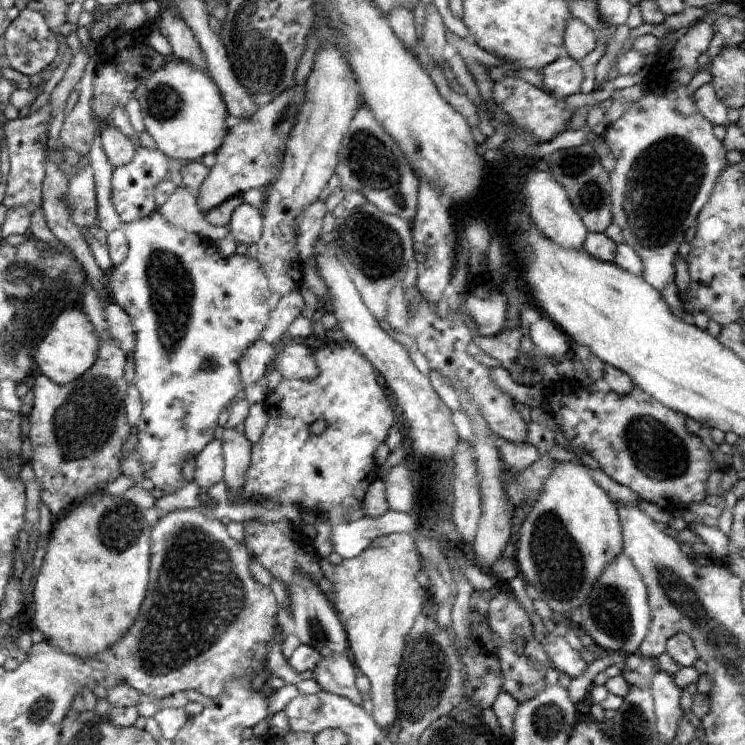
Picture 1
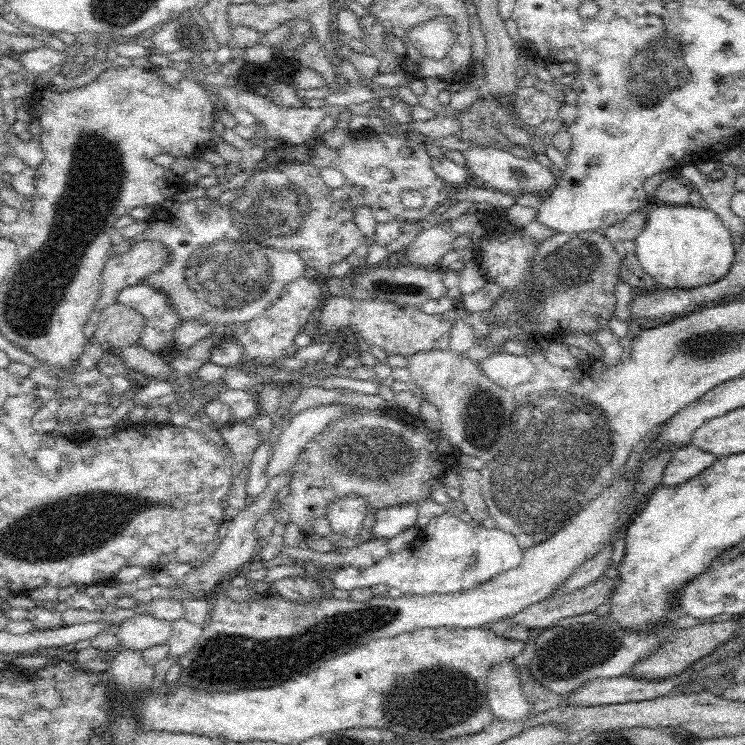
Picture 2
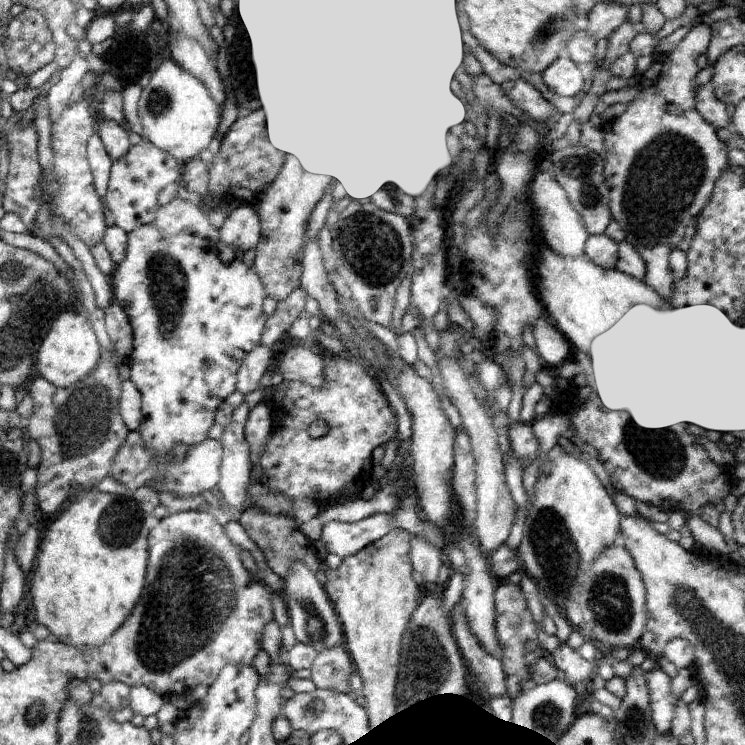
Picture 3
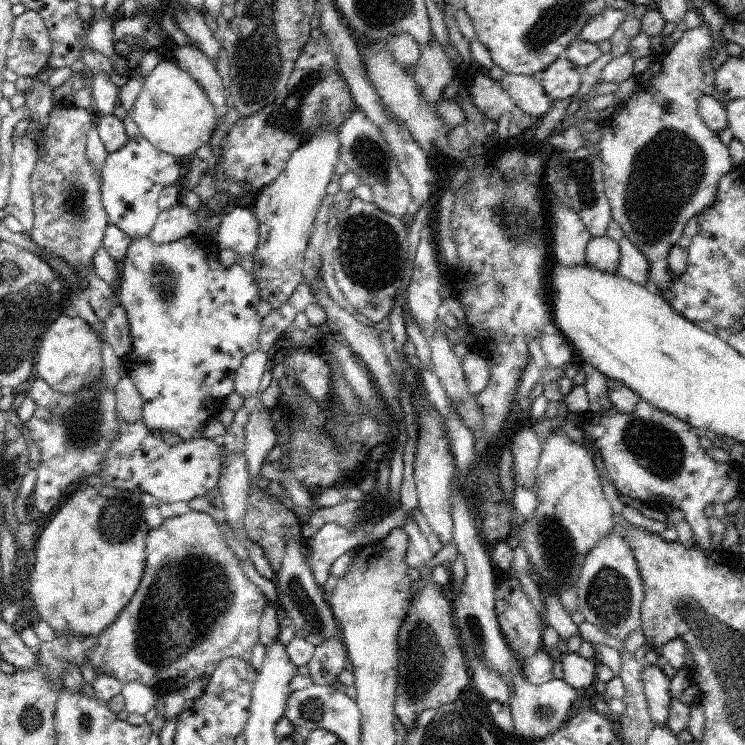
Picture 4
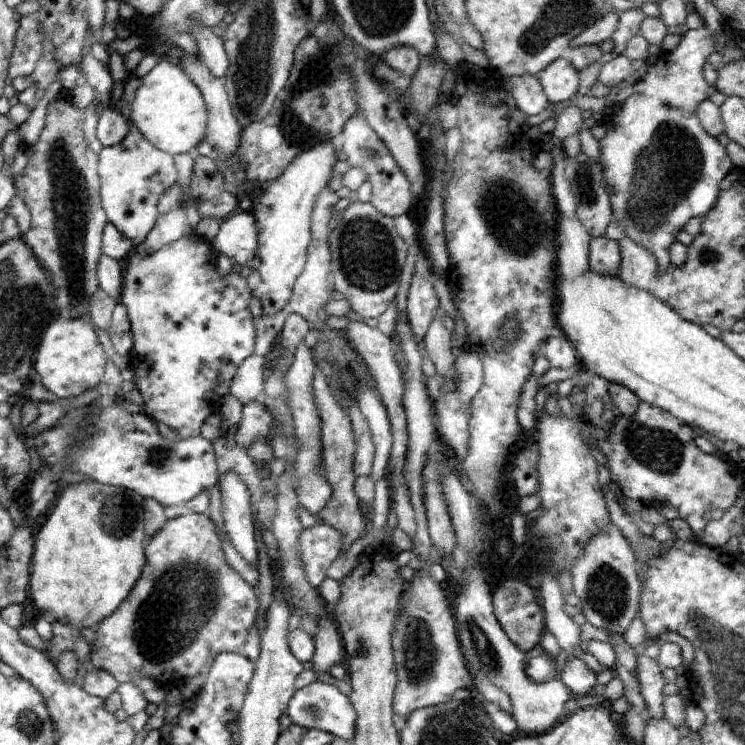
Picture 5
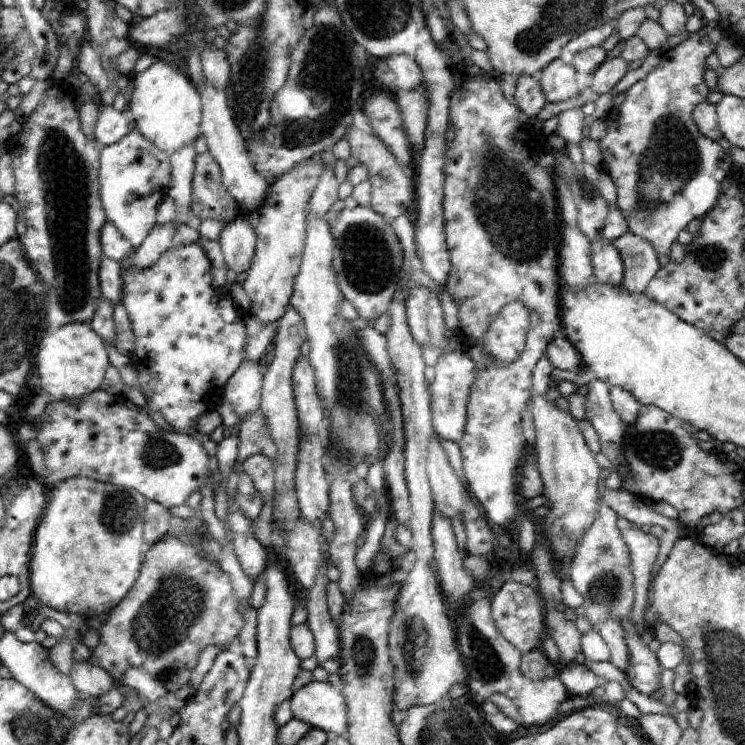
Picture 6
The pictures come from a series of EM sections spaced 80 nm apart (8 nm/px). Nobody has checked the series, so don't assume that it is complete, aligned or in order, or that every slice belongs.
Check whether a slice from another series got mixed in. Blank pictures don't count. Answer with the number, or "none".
2

